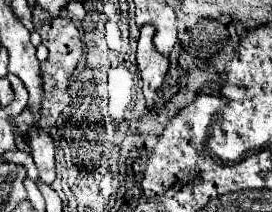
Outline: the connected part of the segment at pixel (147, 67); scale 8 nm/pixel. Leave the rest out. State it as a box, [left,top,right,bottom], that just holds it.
[137,24,169,106]

